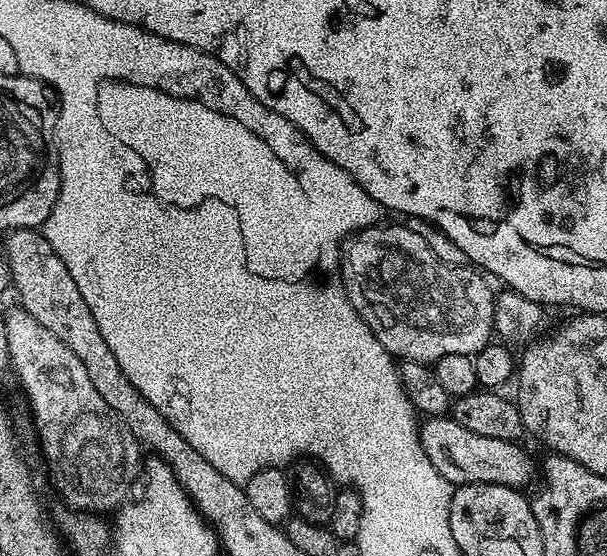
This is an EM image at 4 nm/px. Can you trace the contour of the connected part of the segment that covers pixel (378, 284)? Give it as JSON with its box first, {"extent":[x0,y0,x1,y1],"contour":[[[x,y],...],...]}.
{"extent":[341,224,495,363],"contour":[[[385,224],[371,225],[352,234],[344,242],[341,255],[341,282],[345,285],[350,303],[357,314],[365,318],[375,339],[379,339],[394,358],[422,363],[436,363],[443,359],[443,355],[467,357],[490,344],[495,333],[495,293],[487,287],[487,283],[483,283],[481,273],[468,264],[448,265],[441,261],[435,251],[427,247],[425,240],[409,229],[408,224]]]}

